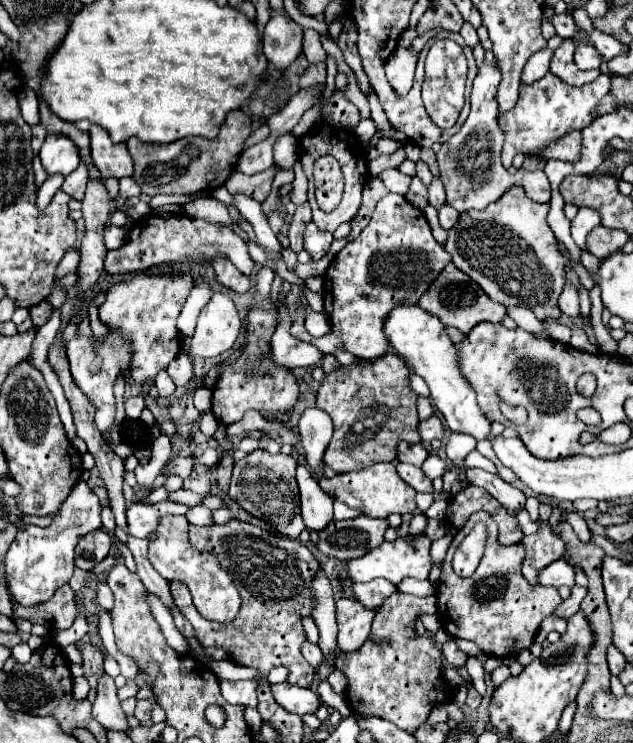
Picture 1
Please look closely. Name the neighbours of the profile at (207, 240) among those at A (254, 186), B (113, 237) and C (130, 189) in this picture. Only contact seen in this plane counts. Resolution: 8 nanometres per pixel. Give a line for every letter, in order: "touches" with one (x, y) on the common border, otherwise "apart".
A: apart
B: touches (121, 244)
C: apart

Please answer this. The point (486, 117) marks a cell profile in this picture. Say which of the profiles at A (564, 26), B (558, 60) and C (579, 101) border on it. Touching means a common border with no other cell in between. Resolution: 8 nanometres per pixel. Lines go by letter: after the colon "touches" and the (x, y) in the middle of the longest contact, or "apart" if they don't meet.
A: apart
B: apart
C: touches (501, 143)

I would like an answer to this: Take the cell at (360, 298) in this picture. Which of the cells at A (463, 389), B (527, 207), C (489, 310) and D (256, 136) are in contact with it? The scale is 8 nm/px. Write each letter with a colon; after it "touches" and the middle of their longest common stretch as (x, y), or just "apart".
A: touches (386, 317)
B: touches (447, 252)
C: touches (431, 282)
D: apart

